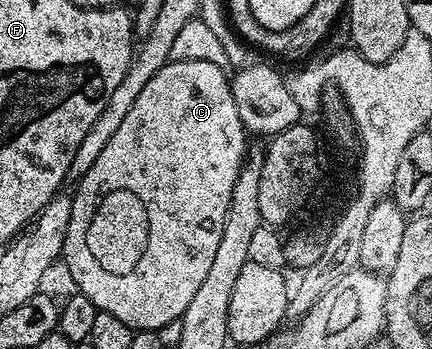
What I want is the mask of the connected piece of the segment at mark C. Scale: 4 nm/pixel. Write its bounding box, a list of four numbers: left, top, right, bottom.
[62,59,249,331]

